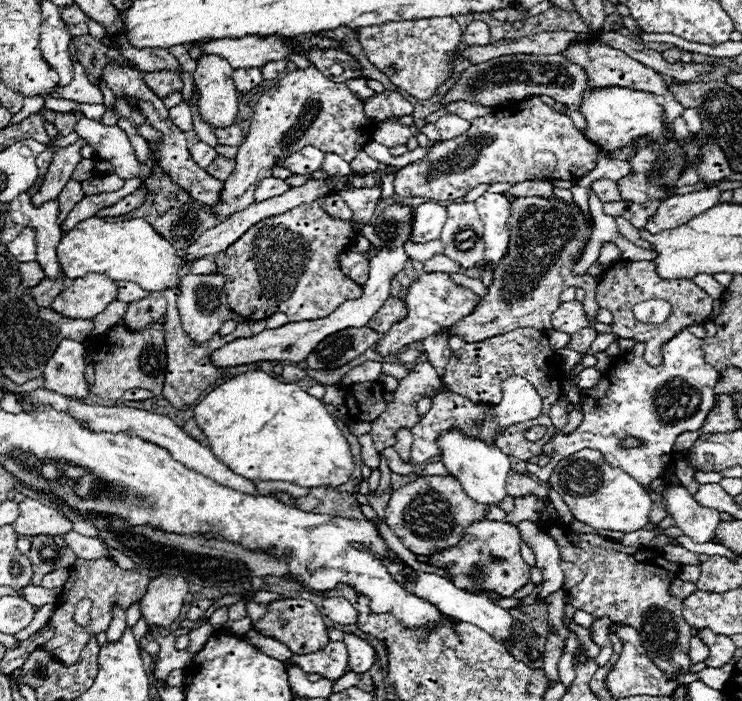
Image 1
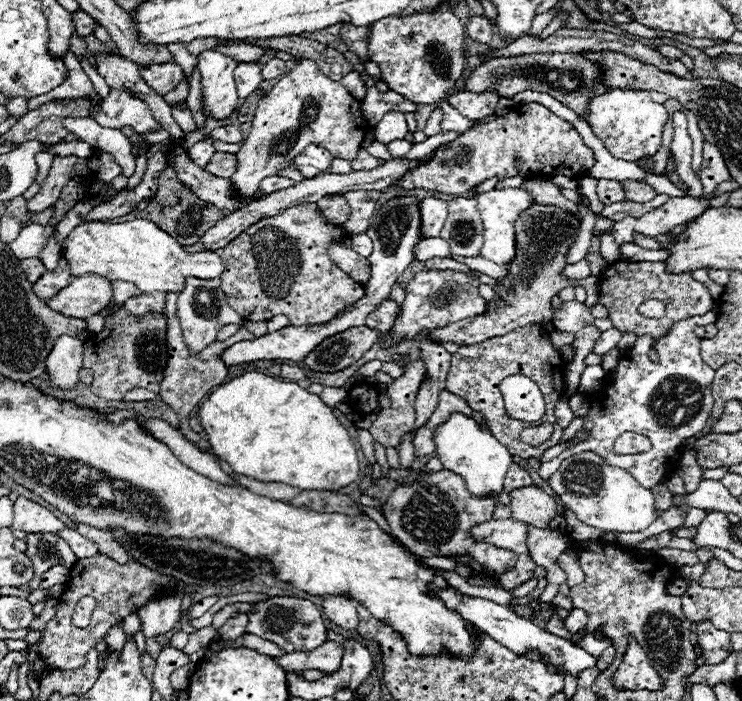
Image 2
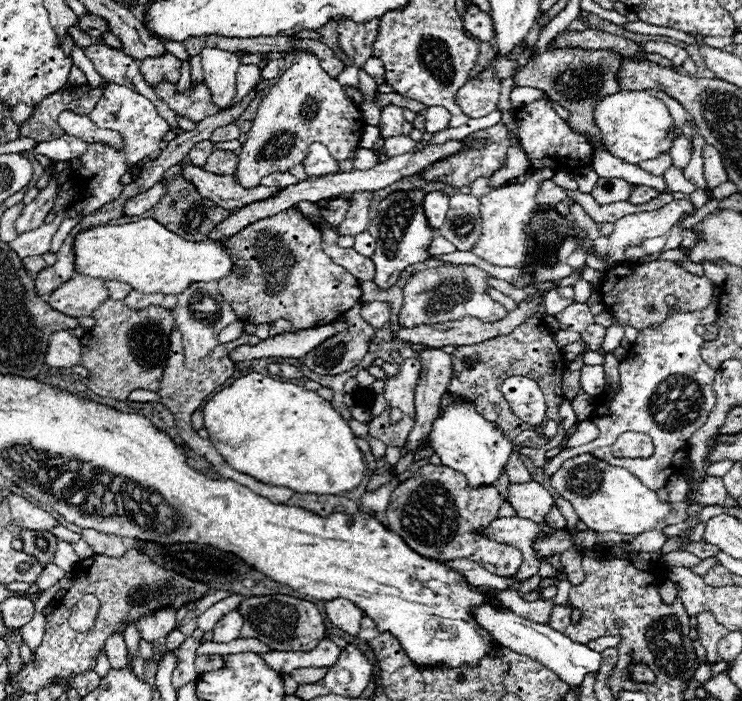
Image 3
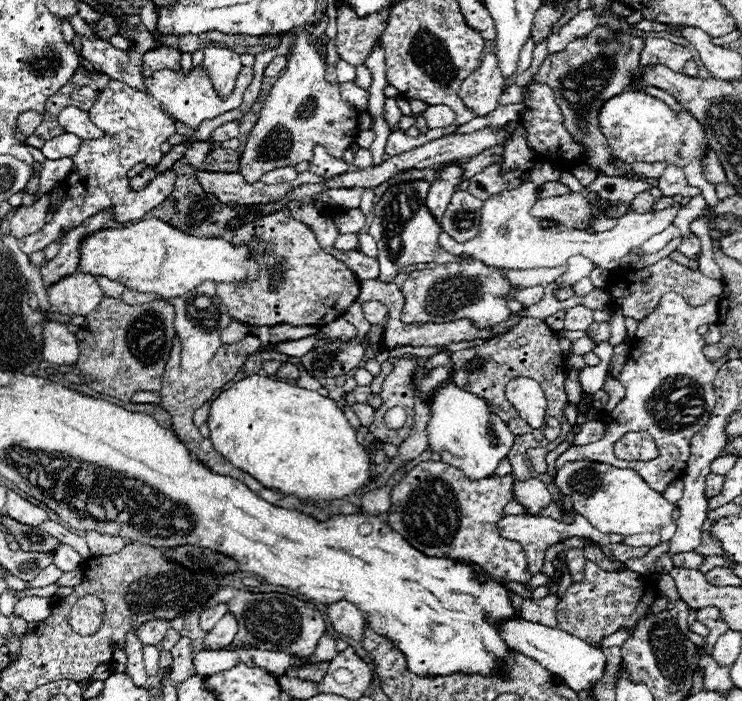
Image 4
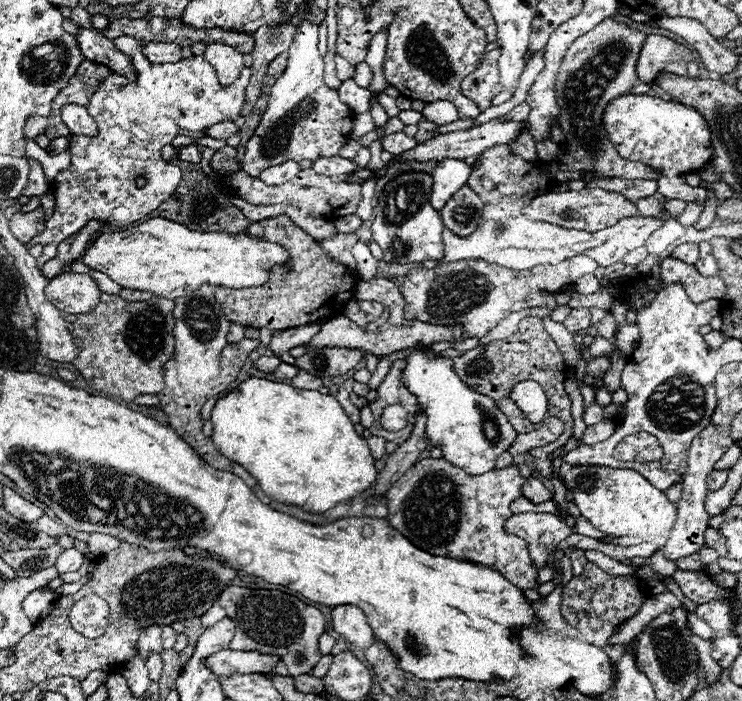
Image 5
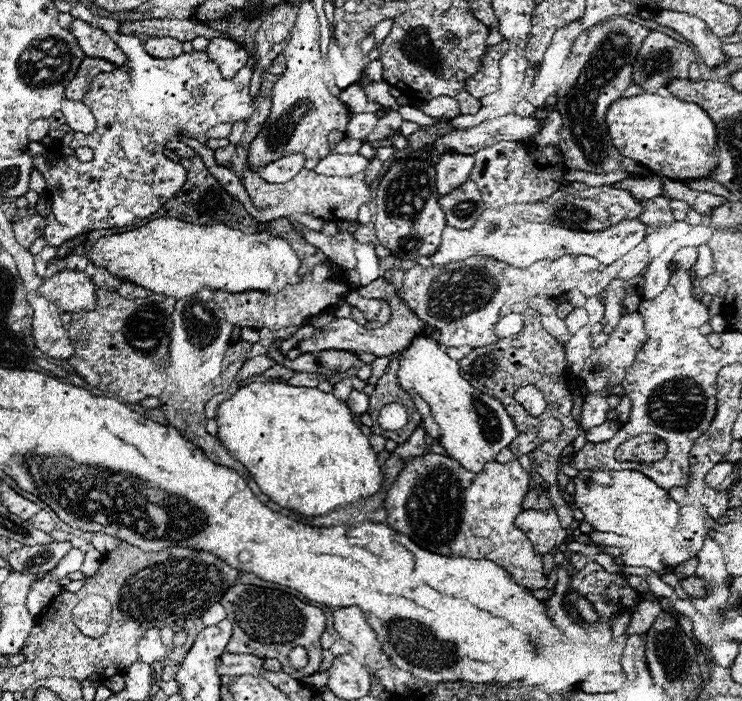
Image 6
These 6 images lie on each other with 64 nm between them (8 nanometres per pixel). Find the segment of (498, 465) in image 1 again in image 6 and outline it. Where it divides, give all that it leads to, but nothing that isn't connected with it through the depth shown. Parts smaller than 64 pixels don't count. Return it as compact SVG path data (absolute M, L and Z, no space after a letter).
M424 334L416 336L410 348L402 352L398 382L412 396L426 432L442 444L452 460L468 468L468 472L482 472L484 466L518 436L504 406L492 396L482 396L472 388L468 380L460 376L458 362L452 360L436 340Z

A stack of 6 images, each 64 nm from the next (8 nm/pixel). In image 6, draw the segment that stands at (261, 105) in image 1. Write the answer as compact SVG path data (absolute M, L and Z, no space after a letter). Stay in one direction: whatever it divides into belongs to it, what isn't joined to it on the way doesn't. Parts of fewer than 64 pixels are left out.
M304 2L298 10L296 24L292 28L292 38L288 48L284 50L286 56L286 70L278 78L278 82L272 88L272 110L262 126L262 130L256 134L256 138L250 142L248 152L248 168L260 170L262 166L270 164L272 160L280 160L290 154L302 154L304 158L324 158L330 154L328 134L332 130L346 132L350 110L344 102L340 102L336 96L330 94L330 90L322 82L322 70L324 70L324 58L320 54L320 34L318 34L318 16L312 2Z

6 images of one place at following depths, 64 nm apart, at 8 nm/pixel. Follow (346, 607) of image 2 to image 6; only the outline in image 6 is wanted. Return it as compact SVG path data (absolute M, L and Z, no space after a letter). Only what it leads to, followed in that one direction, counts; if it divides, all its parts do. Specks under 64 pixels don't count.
M336 608L334 610L334 630L356 646L356 642L378 642L374 630L368 626L360 608Z

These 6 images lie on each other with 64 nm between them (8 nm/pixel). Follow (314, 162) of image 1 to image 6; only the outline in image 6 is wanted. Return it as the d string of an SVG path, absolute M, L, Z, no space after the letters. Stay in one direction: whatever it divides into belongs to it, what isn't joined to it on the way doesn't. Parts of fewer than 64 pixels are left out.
M330 154L316 164L314 172L326 174L326 176L362 176L366 166L368 166L368 160L358 154L354 156Z

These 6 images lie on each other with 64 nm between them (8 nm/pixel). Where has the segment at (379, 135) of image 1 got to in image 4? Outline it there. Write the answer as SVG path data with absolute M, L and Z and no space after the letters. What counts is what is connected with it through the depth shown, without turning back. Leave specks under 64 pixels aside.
M386 98L386 102L384 102L384 118L386 118L386 122L388 122L388 126L390 126L392 132L400 130L402 112L400 112L400 108L396 106L396 100L394 100L394 98Z

